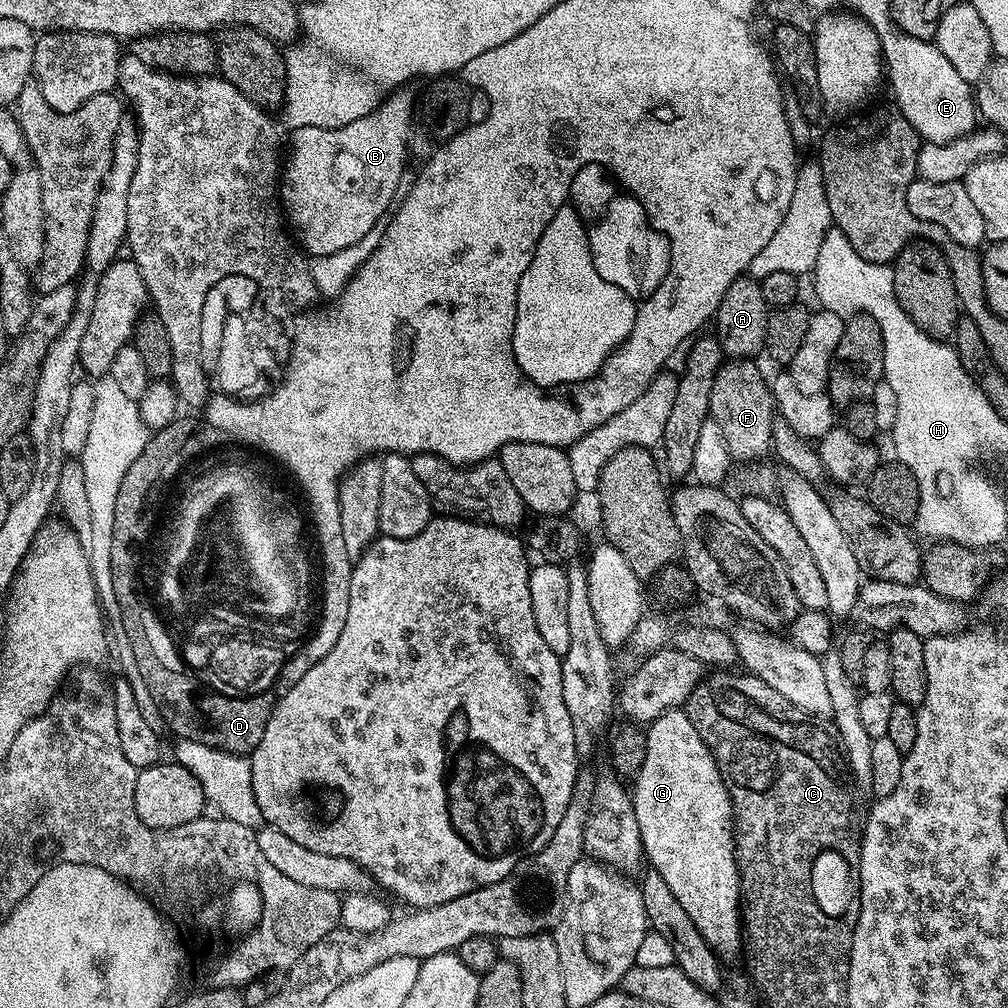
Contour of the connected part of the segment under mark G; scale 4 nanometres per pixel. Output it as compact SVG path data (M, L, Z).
M684 708L666 710L646 728L646 758L631 785L632 809L638 822L640 841L651 871L662 874L670 894L678 898L682 910L690 914L694 926L717 953L736 952L742 940L742 885L740 865L736 862L734 839L734 802L714 775L712 763L717 757L708 749Z

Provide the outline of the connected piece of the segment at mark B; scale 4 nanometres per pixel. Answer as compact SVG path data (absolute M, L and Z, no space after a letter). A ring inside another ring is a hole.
M407 90L393 92L396 92L393 96L385 95L375 110L366 114L366 118L354 118L354 122L346 122L346 126L302 126L291 129L292 141L289 144L287 141L286 144L278 200L282 205L287 227L309 257L335 254L338 250L346 250L346 246L354 246L362 238L373 235L375 228L372 227L380 219L383 221L386 213L393 207L397 199L396 191L400 188L400 179L404 176L404 163L408 160L408 135L412 132L414 100L413 93Z

